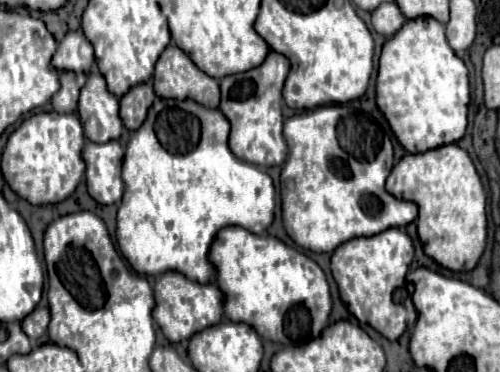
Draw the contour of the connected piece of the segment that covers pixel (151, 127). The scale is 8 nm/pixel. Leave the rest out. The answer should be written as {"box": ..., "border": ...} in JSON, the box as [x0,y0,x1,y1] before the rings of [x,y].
{"box":[117,99,275,283],"border":[[[155,99],[155,103],[149,107],[149,115],[145,119],[145,123],[131,133],[127,151],[125,151],[125,161],[123,161],[123,183],[125,183],[125,191],[123,191],[123,201],[119,205],[117,211],[117,245],[119,251],[123,253],[123,257],[129,261],[129,265],[141,273],[141,275],[161,275],[165,271],[179,271],[183,273],[187,279],[197,281],[197,283],[207,283],[215,277],[215,269],[209,263],[209,245],[215,239],[215,233],[223,227],[229,225],[239,225],[251,233],[263,233],[271,221],[273,221],[273,209],[275,209],[275,187],[271,177],[261,171],[259,167],[251,165],[251,163],[243,163],[239,161],[227,145],[227,137],[229,137],[229,121],[225,119],[225,115],[219,109],[209,109],[203,107],[191,99],[185,101],[175,101],[175,99]]]}

